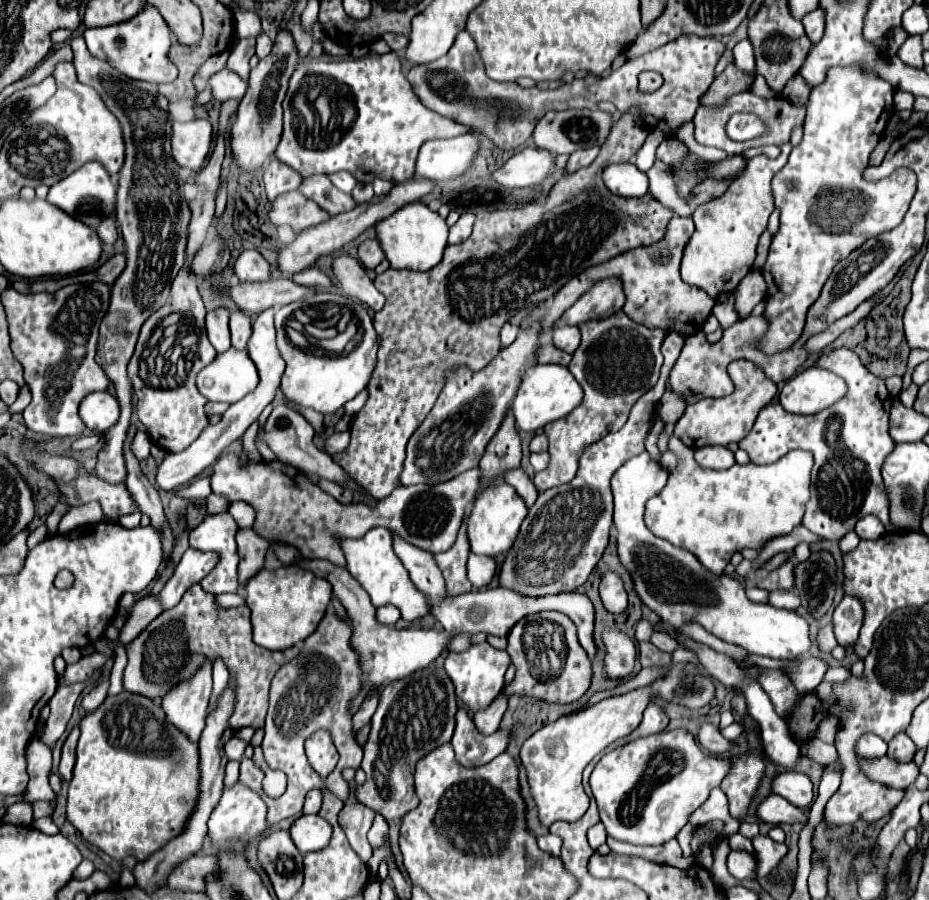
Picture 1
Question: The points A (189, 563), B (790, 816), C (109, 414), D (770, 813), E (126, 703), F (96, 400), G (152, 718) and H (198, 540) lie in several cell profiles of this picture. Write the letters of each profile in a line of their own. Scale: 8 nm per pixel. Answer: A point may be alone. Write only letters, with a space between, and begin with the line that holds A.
A
B D
C F
E G
H

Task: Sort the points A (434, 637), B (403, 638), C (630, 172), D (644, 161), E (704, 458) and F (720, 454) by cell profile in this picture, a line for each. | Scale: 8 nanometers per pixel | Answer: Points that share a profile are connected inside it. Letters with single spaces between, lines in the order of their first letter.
A B
C
D
E F

